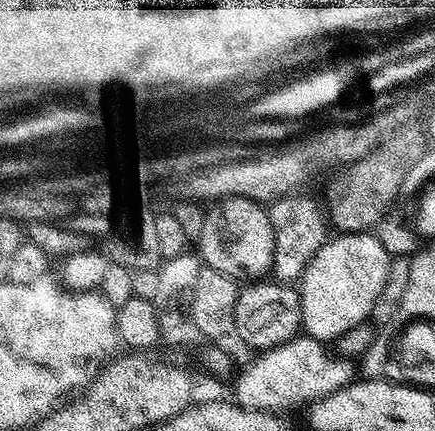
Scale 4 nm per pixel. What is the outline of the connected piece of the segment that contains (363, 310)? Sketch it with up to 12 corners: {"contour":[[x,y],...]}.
{"contour":[[341,233],[299,281],[303,331],[330,341],[368,320],[391,257]]}

